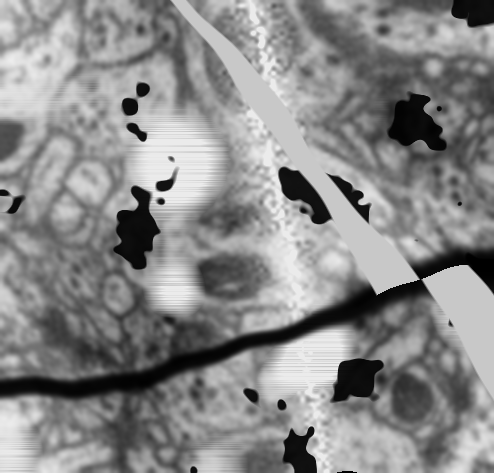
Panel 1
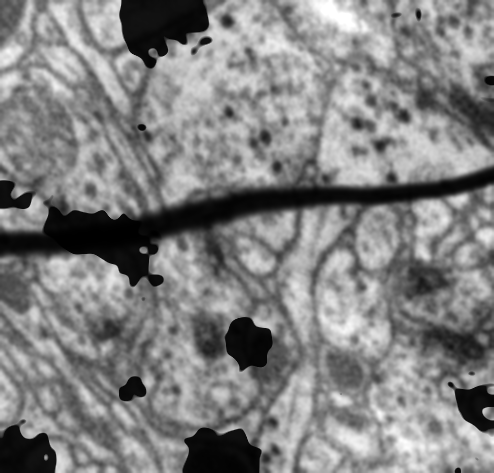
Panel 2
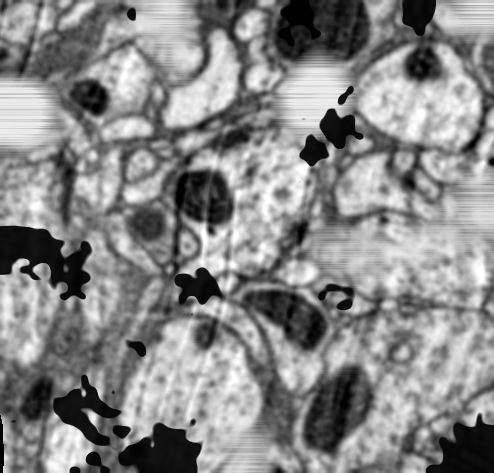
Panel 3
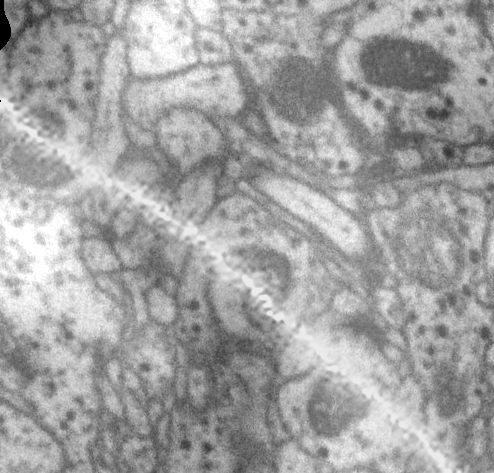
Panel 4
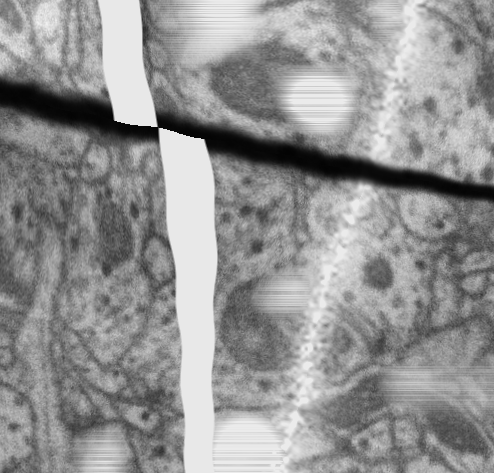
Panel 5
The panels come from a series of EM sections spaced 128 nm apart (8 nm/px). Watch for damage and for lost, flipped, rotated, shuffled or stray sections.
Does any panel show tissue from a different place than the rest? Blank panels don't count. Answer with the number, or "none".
3

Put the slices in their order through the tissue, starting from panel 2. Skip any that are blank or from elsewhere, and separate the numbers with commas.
2, 5, 1, 4

